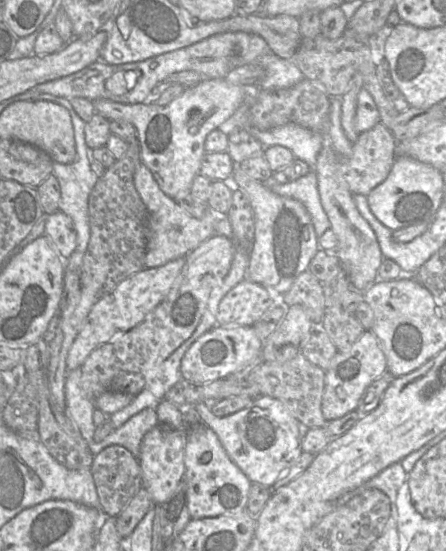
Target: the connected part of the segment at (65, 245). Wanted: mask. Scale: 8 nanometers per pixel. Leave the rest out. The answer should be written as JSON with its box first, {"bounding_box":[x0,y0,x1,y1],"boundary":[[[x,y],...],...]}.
{"bounding_box":[45,211,77,258],"boundary":[[[56,211],[46,216],[45,234],[62,258],[68,258],[77,246],[77,233],[71,217]]]}

